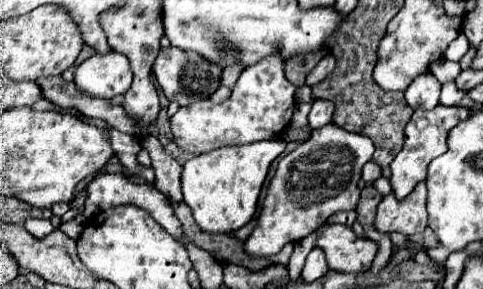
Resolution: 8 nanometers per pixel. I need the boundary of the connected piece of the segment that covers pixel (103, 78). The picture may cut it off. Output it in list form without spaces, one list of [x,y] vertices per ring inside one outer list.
[[[116,50],[94,54],[74,70],[74,84],[80,92],[92,98],[112,98],[130,88],[132,72],[128,58]]]

